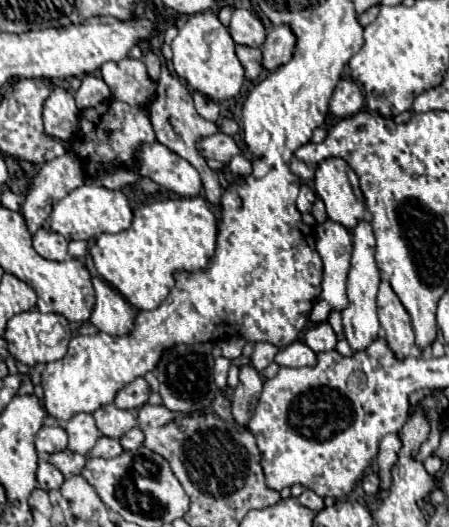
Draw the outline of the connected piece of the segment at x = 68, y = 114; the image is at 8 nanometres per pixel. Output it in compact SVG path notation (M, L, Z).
M54 88L44 102L44 130L50 136L72 140L78 132L78 106L72 92L64 88Z

